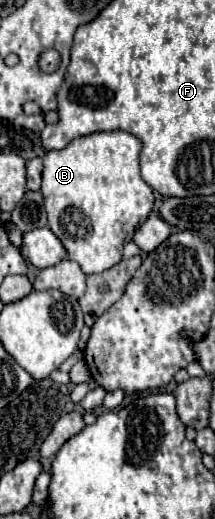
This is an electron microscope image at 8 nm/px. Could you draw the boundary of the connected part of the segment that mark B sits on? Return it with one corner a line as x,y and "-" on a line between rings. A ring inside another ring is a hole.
96,132
72,140
64,150
52,150
44,158
42,172
42,194
44,206
48,212
50,230
60,238
62,246
68,252
68,260
76,260
84,274
100,274
122,260
122,248
136,228
150,216
154,206
152,188
142,180
138,154
140,140
128,132

